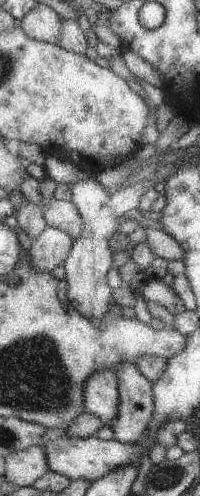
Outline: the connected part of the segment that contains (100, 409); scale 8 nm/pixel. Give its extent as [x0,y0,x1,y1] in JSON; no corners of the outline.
[83,368,118,425]

